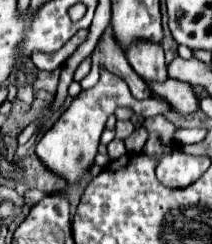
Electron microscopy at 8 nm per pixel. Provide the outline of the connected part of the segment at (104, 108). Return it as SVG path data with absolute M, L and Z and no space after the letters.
M101 72L99 82L93 88L81 92L77 98L73 98L73 102L61 114L61 118L43 134L43 138L37 142L35 148L37 156L51 172L63 176L69 182L77 182L93 164L99 146L99 136L105 128L107 118L115 112L117 106L127 106L144 118L162 114L169 109L169 104L164 99L157 100L150 97L142 101L136 100L129 94L125 82L115 82L115 76L111 72Z

